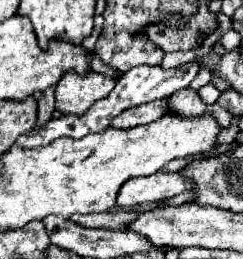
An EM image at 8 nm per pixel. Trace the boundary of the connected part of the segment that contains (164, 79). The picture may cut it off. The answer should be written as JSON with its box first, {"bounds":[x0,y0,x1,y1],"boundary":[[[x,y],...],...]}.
{"bounds":[16,62,198,148],"boundary":[[[190,62],[190,64],[182,64],[178,68],[172,70],[164,70],[160,66],[136,66],[132,70],[128,70],[126,74],[122,74],[116,82],[116,88],[102,100],[94,102],[94,106],[90,106],[90,110],[86,110],[86,114],[60,114],[58,118],[52,118],[46,126],[36,126],[34,130],[30,130],[30,134],[22,134],[16,144],[22,148],[38,148],[38,146],[46,146],[50,142],[54,142],[56,138],[82,138],[86,134],[92,132],[102,132],[108,128],[108,124],[112,122],[114,116],[118,116],[120,112],[152,102],[152,100],[160,100],[160,98],[170,98],[174,92],[184,90],[190,86],[190,82],[194,80],[194,76],[198,74],[198,64]]]}

